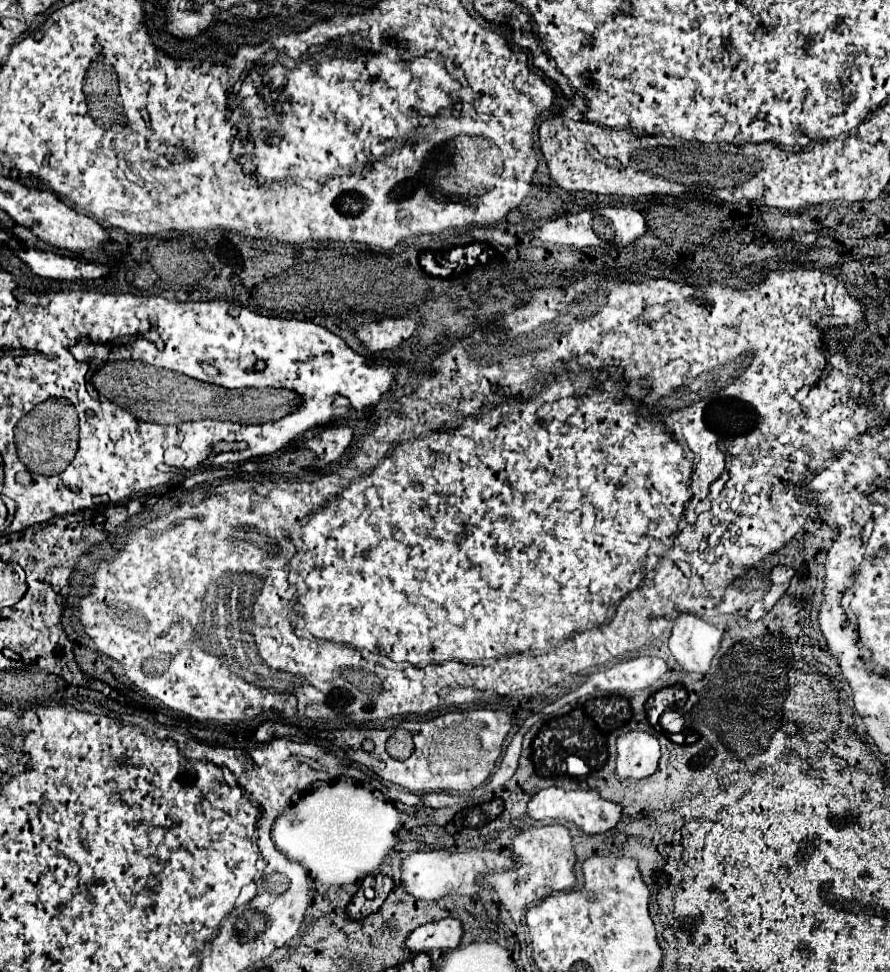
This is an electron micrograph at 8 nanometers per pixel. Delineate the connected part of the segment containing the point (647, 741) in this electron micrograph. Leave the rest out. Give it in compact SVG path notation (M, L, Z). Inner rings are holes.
M629 731L617 739L617 775L645 779L657 771L661 757L659 741L647 731Z

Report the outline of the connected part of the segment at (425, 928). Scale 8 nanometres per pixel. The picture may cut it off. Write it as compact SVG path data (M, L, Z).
M447 917L417 927L405 941L411 951L429 953L431 949L455 949L463 937L463 927L459 919Z

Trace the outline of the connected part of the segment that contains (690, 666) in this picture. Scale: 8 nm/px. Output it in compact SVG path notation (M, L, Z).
M679 615L675 619L669 649L685 671L707 673L711 659L719 651L721 631L707 621L693 615Z

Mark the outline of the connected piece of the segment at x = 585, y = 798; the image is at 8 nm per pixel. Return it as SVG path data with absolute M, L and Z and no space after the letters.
M549 787L549 789L539 791L527 805L527 813L535 821L575 823L577 827L581 827L585 833L591 833L591 835L593 833L605 833L605 831L613 829L621 821L621 811L623 811L623 807L619 803L611 803L611 801L603 799L593 789L567 791L567 789L561 789L561 787Z

